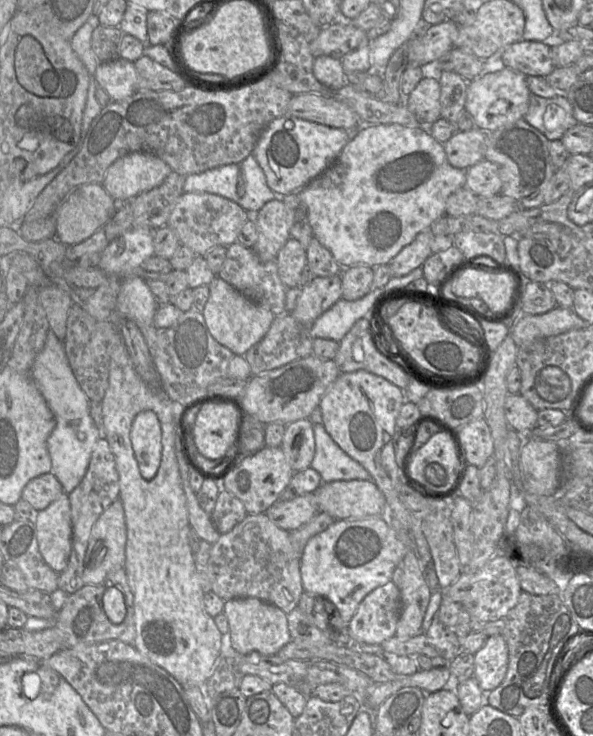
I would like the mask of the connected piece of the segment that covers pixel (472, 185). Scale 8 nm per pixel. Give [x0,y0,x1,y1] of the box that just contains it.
[466,159,502,197]

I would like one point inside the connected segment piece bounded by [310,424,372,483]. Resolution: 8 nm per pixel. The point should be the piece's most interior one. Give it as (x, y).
(332, 463)

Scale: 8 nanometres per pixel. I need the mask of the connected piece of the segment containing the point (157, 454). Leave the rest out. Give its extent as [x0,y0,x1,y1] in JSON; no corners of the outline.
[130,410,162,480]

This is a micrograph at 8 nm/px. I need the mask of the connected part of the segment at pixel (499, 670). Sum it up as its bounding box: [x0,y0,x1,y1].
[473,635,508,692]

